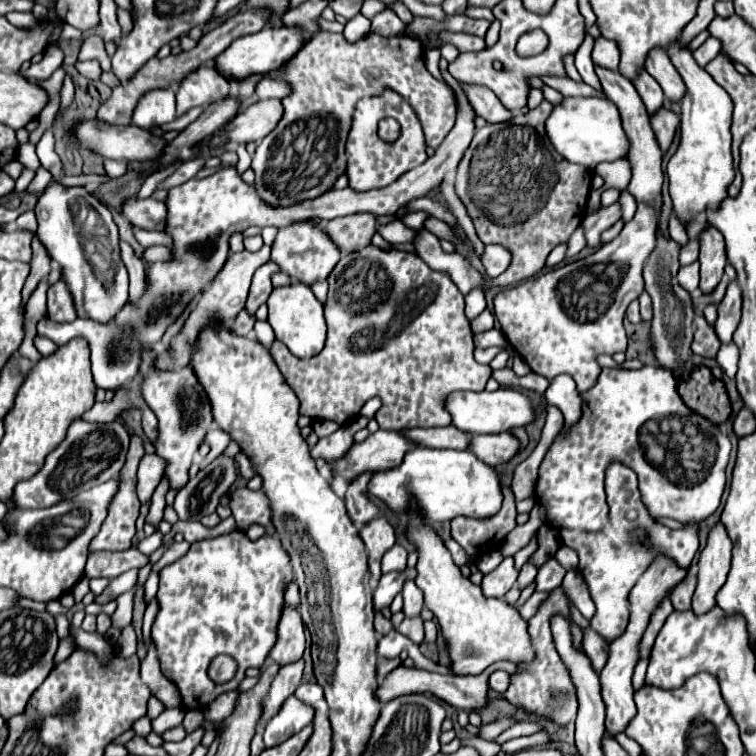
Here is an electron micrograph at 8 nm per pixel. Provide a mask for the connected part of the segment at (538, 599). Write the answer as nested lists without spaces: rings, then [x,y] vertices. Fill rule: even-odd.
[[[549,591],[535,592],[526,603],[520,608],[519,612],[523,619],[529,620],[539,608],[539,605],[549,597]]]

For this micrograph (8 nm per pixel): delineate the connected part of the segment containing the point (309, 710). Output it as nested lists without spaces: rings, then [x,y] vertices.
[[[291,695],[283,703],[281,711],[267,723],[265,733],[263,733],[265,747],[275,747],[287,741],[291,735],[307,727],[311,721],[313,721],[313,707],[301,703],[297,697]]]

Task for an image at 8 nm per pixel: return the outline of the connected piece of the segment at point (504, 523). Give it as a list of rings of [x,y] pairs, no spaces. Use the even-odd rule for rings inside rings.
[[[503,485],[503,505],[501,509],[485,519],[475,517],[455,517],[451,521],[451,537],[465,549],[469,559],[477,559],[487,551],[497,549],[497,543],[515,527],[515,497],[511,487]]]

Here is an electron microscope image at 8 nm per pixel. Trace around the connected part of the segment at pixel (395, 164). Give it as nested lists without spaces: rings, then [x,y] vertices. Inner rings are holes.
[[[385,91],[379,97],[361,99],[361,103],[357,105],[357,111],[353,113],[353,127],[349,131],[349,143],[347,143],[349,187],[353,187],[355,191],[369,191],[369,189],[381,189],[381,187],[391,185],[403,173],[425,163],[427,159],[425,149],[427,147],[425,147],[423,131],[421,131],[415,111],[395,91]],[[385,117],[393,117],[401,123],[399,139],[393,143],[387,143],[379,139],[377,135],[377,123]]]

